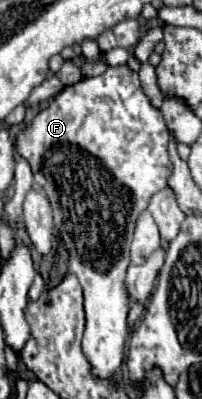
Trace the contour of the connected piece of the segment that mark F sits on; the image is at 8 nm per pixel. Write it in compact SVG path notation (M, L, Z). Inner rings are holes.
M127 65L107 67L107 71L103 75L99 75L99 77L83 79L83 81L75 83L75 85L63 87L63 91L57 93L55 99L43 111L39 111L39 115L35 115L35 119L29 125L25 125L25 129L17 137L17 151L19 151L19 155L23 155L29 161L37 185L45 191L45 195L51 201L55 225L57 225L57 229L61 233L61 239L63 239L67 251L69 251L69 269L71 269L71 273L75 273L79 277L79 283L83 287L83 293L85 293L83 353L85 353L87 361L93 367L91 369L93 375L99 377L99 379L113 379L117 375L121 363L123 363L123 357L125 357L123 351L125 351L125 339L127 339L127 311L129 311L129 301L127 301L129 297L127 297L127 291L125 291L125 273L127 273L127 267L129 267L129 247L131 247L131 241L133 241L133 231L135 231L135 223L137 223L139 213L147 209L151 195L155 195L163 187L167 187L167 179L169 179L169 175L173 171L173 165L171 165L169 155L167 155L167 143L169 143L169 131L165 127L165 119L163 119L161 111L155 109L149 103L147 95L141 89L139 75L135 71L131 71Z

